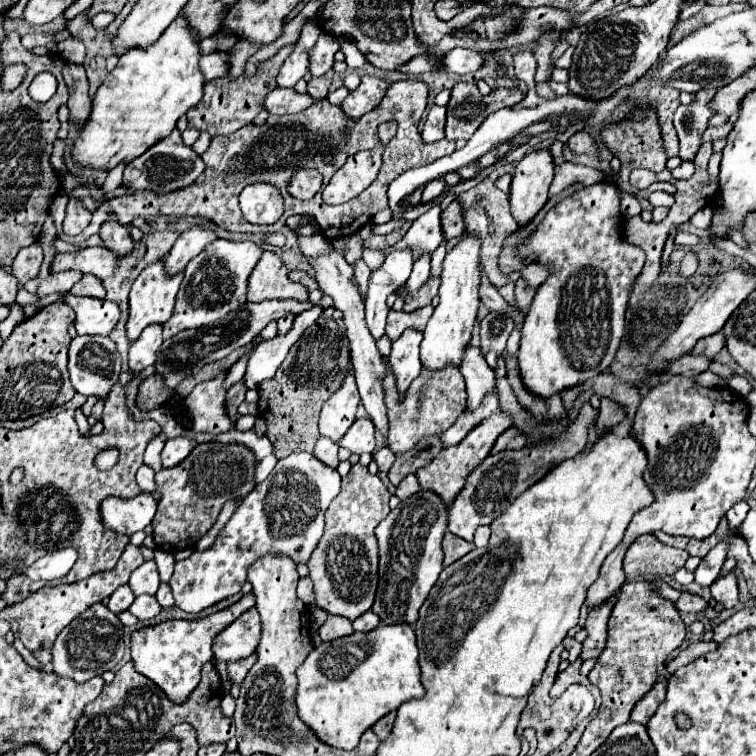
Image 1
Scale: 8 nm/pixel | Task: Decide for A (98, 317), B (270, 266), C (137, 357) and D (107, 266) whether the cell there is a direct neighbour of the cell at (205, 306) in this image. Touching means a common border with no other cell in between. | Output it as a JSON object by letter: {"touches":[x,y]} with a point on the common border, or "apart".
{"A":"apart","B":{"touches":[250,275]},"C":{"touches":[161,332]},"D":"apart"}

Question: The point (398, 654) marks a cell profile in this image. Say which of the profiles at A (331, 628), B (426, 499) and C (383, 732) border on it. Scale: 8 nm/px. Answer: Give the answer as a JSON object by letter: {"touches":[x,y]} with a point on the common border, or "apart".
{"A":{"touches":[338,637]},"B":{"touches":[394,624]},"C":{"touches":[382,717]}}

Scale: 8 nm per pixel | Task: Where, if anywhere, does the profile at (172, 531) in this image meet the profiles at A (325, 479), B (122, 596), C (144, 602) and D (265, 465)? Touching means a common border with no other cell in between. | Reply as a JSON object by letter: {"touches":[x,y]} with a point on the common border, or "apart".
{"A":{"touches":[248,493]},"B":"apart","C":"apart","D":{"touches":[253,472]}}

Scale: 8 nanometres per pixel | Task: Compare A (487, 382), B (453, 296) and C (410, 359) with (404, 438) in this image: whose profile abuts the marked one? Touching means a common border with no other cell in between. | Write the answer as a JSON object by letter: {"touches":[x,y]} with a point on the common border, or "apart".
{"A":{"touches":[465,386]},"B":{"touches":[439,368]},"C":{"touches":[395,377]}}

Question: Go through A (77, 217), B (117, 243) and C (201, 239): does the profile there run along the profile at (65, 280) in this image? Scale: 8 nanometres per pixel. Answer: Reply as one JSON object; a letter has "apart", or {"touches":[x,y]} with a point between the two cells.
{"A":"apart","B":"apart","C":"apart"}

